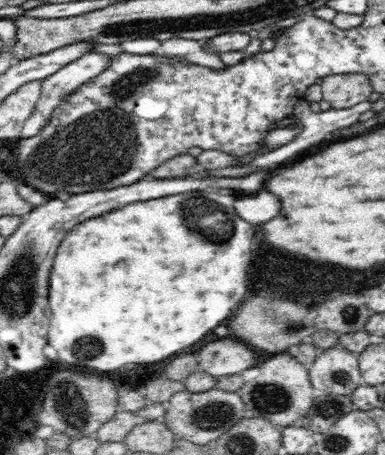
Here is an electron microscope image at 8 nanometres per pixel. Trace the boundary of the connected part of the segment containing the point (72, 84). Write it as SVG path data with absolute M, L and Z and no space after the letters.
M86 53L62 67L57 73L43 80L41 97L36 109L45 115L48 120L53 110L58 107L63 97L75 91L81 84L91 81L96 75L103 73L112 62L115 55L105 53Z

